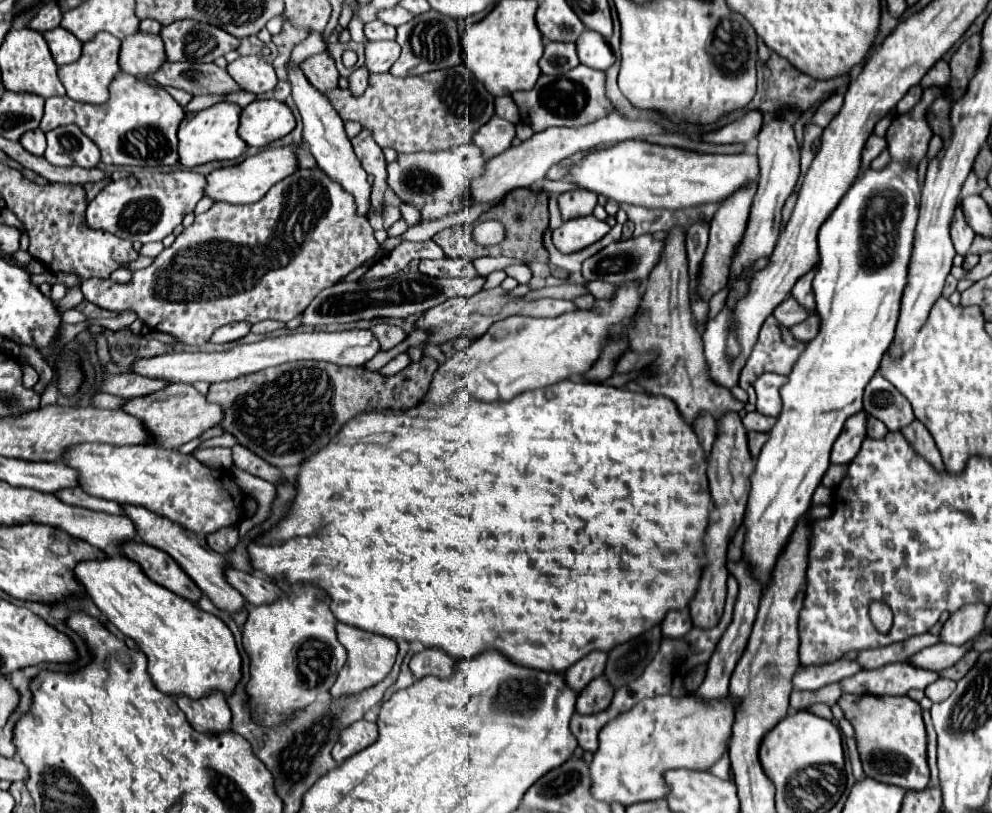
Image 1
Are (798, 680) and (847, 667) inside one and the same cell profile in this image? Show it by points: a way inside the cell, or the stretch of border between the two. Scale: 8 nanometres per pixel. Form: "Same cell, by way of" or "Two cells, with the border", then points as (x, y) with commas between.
Same cell, by way of (810, 682)

